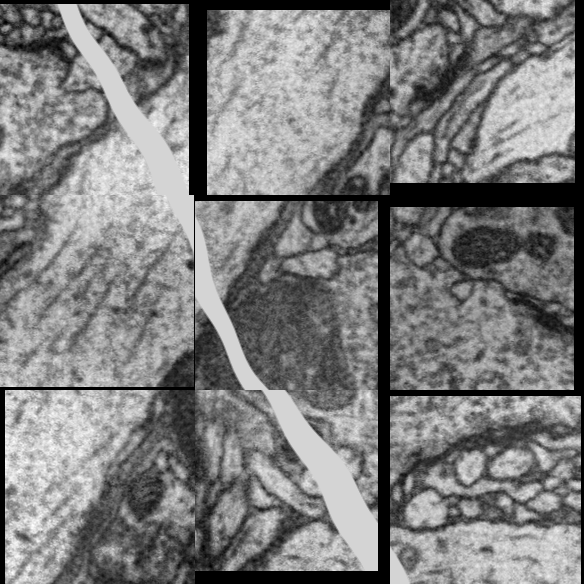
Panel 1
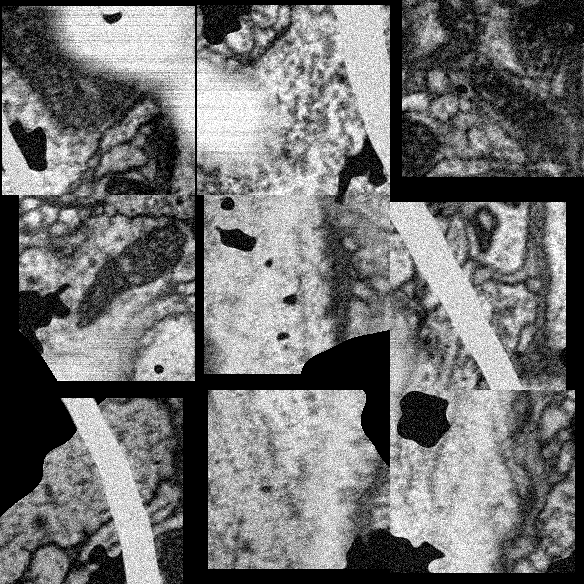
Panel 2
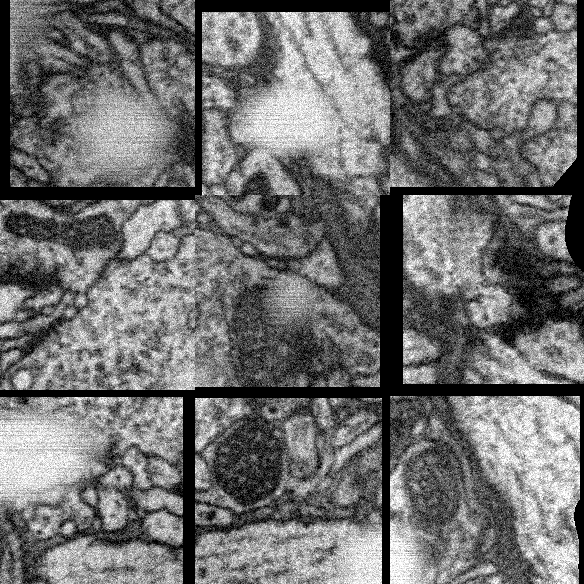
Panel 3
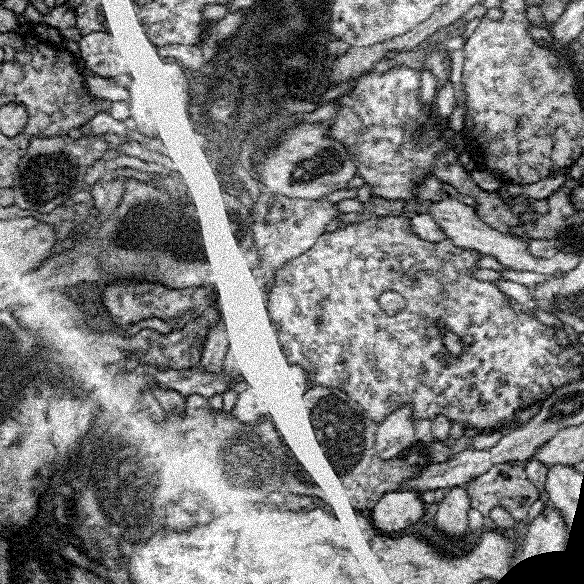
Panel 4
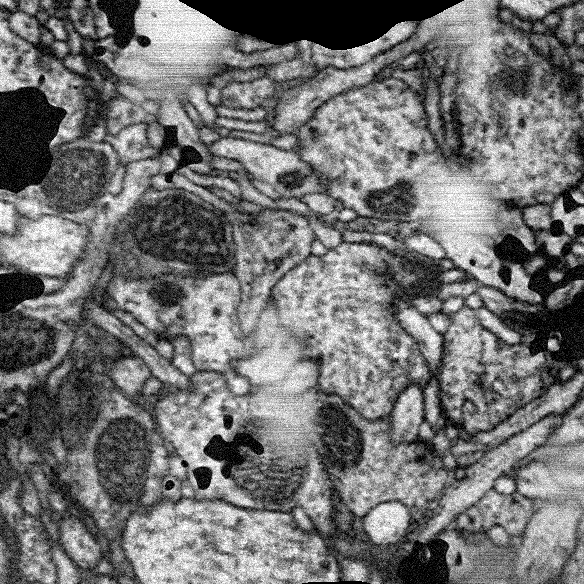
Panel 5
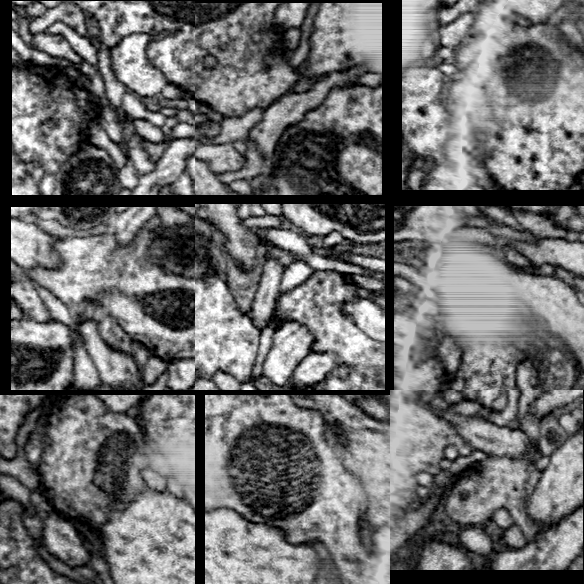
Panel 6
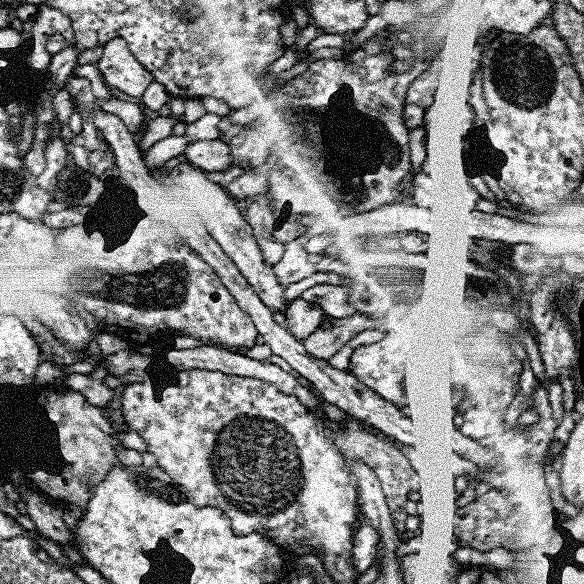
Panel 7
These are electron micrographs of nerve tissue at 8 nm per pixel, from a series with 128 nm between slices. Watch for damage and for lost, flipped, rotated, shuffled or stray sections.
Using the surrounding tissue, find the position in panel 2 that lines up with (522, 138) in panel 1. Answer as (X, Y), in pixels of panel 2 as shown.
(171, 332)

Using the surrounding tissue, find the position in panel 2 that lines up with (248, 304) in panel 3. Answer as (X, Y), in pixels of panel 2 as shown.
(71, 111)

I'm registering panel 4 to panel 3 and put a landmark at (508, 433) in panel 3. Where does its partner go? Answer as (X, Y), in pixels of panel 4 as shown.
(63, 442)

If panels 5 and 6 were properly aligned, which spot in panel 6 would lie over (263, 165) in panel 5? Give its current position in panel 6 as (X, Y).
(254, 176)

